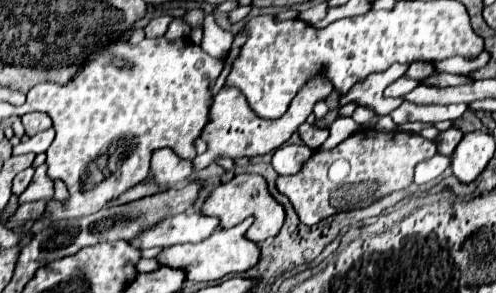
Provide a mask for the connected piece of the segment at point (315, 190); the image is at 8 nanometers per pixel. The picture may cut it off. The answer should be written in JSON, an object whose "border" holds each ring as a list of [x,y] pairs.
{"border":[[[359,129],[337,147],[327,151],[315,151],[299,173],[289,177],[277,177],[275,187],[291,201],[301,223],[311,227],[335,215],[333,209],[351,211],[367,207],[387,193],[409,187],[413,183],[415,165],[423,159],[433,157],[435,153],[437,145],[417,133],[383,133],[375,129]]]}

